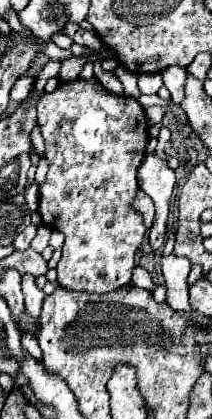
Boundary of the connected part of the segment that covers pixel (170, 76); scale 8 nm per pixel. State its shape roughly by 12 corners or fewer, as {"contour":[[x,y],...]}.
{"contour":[[164,70],[164,86],[171,100],[180,104],[185,96],[186,70]]}

